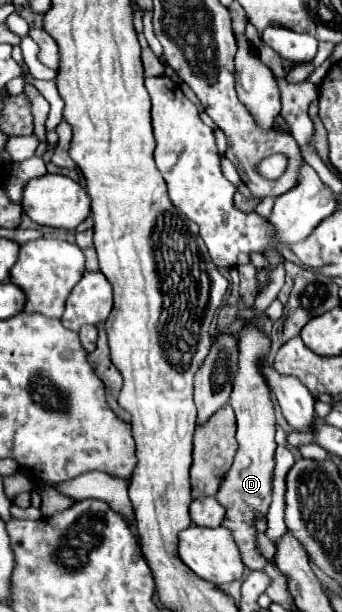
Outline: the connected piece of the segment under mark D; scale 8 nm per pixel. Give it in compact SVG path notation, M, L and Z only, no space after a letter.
M247 327L239 333L239 373L233 383L231 393L231 407L235 409L237 417L237 441L239 451L235 455L233 467L229 469L217 499L225 507L225 519L223 527L227 527L243 555L243 563L251 569L263 569L267 565L267 559L259 553L257 545L257 527L255 519L265 517L269 511L271 495L273 495L273 455L277 449L275 443L275 409L271 401L269 385L265 383L265 377L259 371L259 361L265 359L269 353L269 337L263 335L259 327Z

